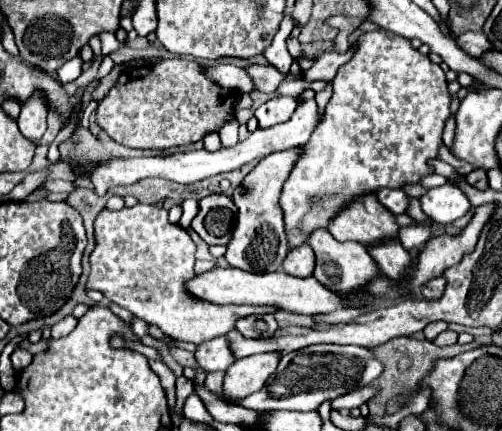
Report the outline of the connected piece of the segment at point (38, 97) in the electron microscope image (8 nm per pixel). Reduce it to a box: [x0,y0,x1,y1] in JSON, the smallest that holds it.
[18,90,48,142]

